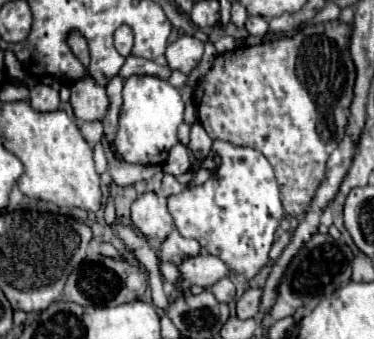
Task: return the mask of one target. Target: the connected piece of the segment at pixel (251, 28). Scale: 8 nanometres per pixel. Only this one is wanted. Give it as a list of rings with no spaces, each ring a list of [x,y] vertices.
[[[248,16],[248,20],[246,20],[246,30],[248,30],[252,36],[264,38],[264,36],[268,34],[268,22],[266,22],[262,16]]]

